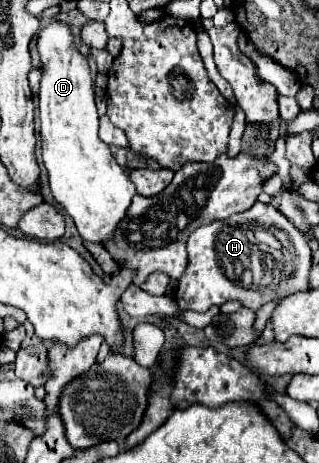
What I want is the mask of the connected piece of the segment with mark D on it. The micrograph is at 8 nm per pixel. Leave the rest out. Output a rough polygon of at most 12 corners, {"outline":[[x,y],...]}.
{"outline":[[39,32],[43,164],[85,242],[109,244],[135,186],[99,140],[87,60]]}

